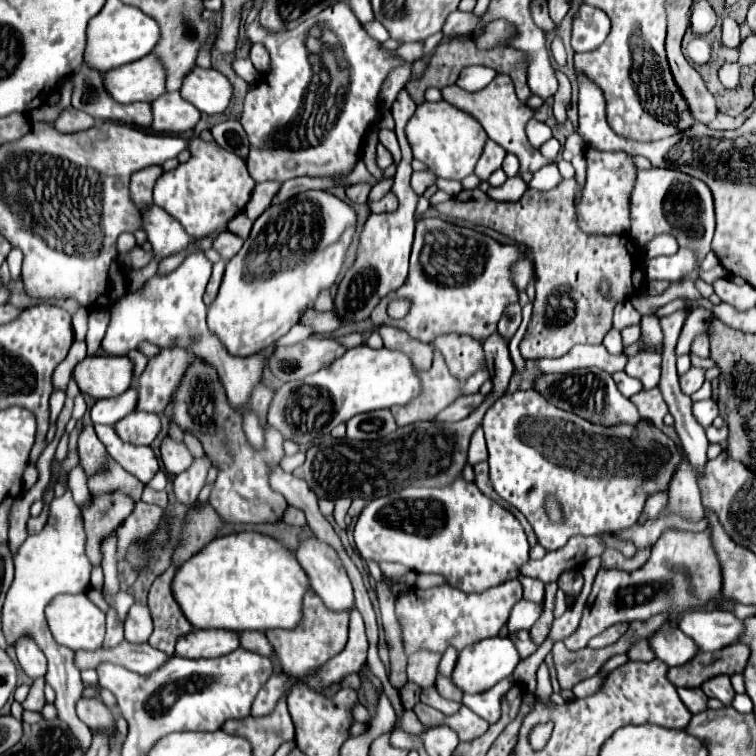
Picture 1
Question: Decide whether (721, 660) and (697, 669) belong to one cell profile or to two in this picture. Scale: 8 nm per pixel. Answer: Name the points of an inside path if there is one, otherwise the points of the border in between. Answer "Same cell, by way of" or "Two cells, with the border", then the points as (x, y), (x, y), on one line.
Same cell, by way of (709, 670)

